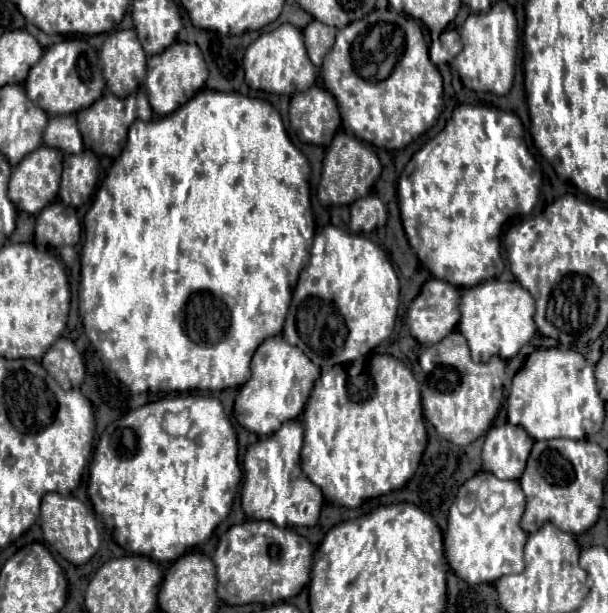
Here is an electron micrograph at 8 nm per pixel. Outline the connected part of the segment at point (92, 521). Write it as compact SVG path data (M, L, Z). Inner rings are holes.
M50 492L42 498L40 526L43 538L62 558L75 565L86 564L98 551L101 543L95 513L90 506L80 502L74 496L62 496L58 492Z

